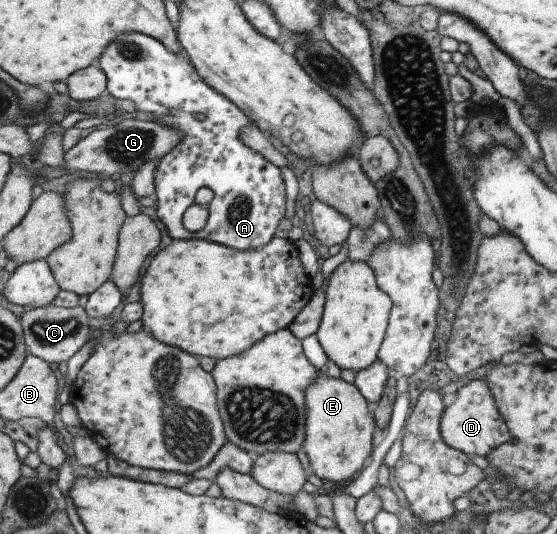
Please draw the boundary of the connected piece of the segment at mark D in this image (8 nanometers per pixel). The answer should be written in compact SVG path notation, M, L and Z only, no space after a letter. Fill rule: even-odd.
M483 379L459 386L455 393L455 401L444 408L440 419L439 429L444 444L467 456L487 457L491 450L512 440Z

